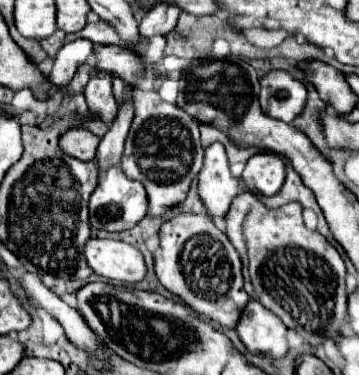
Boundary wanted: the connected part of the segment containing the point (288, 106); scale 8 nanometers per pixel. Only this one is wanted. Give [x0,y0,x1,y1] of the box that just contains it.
[260,70,308,122]

